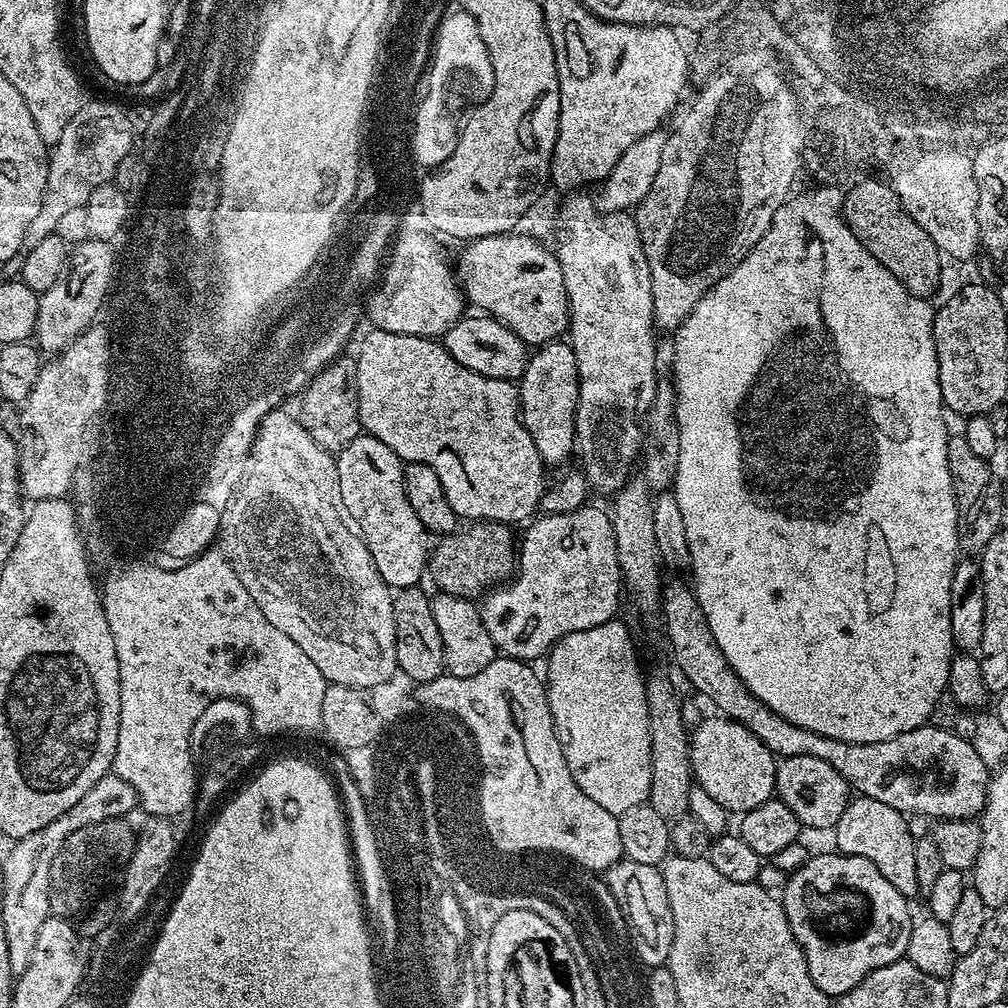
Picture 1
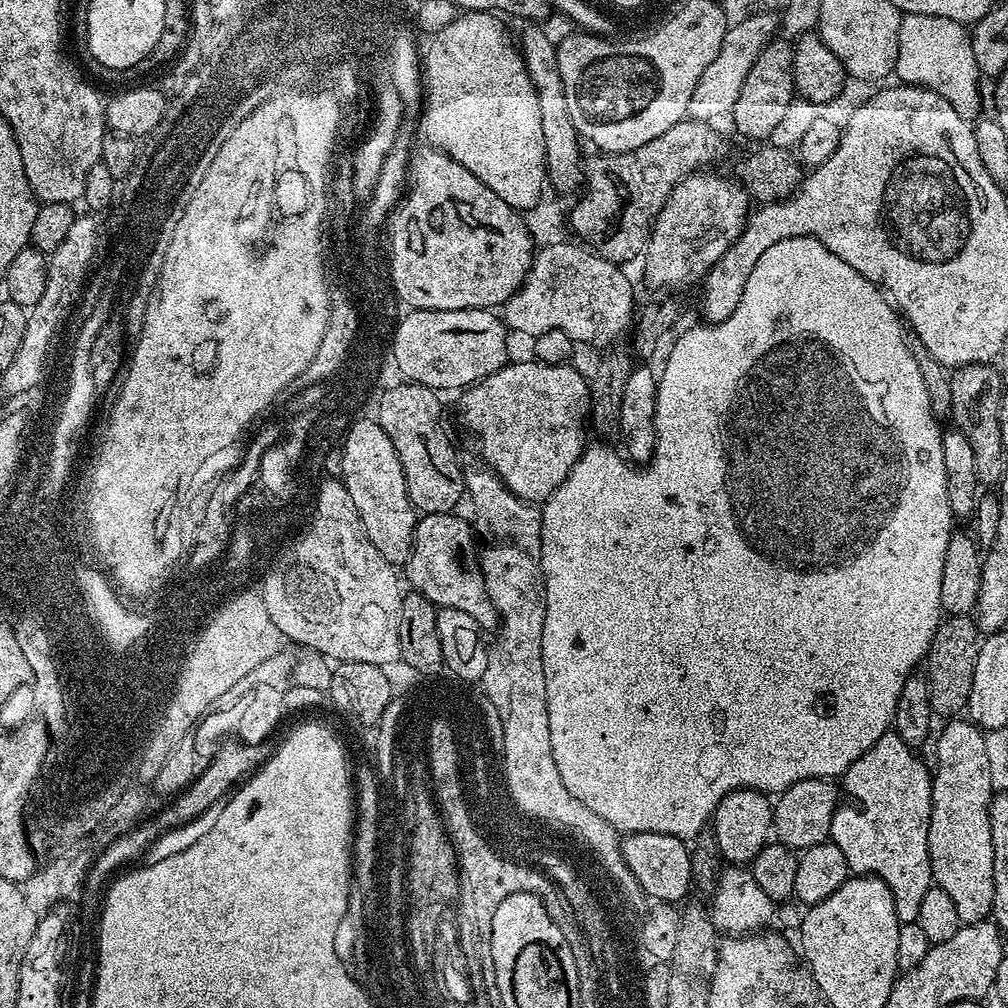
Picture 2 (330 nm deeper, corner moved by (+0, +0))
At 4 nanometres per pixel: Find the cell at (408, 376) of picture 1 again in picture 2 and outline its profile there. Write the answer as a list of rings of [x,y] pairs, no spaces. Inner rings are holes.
[[[535,358],[509,362],[461,395],[465,396],[460,400],[460,416],[480,439],[483,463],[512,493],[529,502],[552,498],[583,454],[590,436],[589,377],[570,365],[543,364]]]

